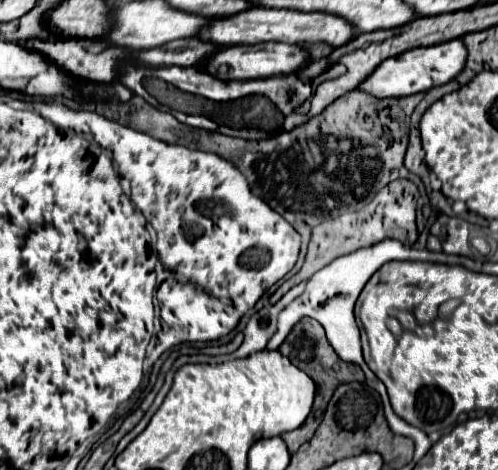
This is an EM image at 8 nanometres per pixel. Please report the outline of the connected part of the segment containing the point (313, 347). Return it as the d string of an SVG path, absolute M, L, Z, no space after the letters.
M302 318L302 320L290 330L290 334L286 336L286 340L282 342L282 346L280 346L278 350L280 350L286 358L290 358L290 362L294 362L294 366L298 366L298 368L304 370L306 374L310 374L310 378L314 378L314 382L316 382L316 398L314 398L314 406L312 406L310 416L308 416L306 422L304 422L302 426L298 426L296 430L282 434L284 442L288 444L290 454L294 454L304 442L308 442L308 440L314 436L316 428L320 426L323 419L322 414L324 414L327 408L332 397L332 392L334 392L340 384L344 384L344 382L354 382L354 380L358 380L358 378L364 378L364 374L362 374L362 370L360 370L358 364L344 362L344 360L340 360L340 358L336 356L334 348L330 346L330 342L328 342L328 338L326 338L326 334L324 334L322 324L316 322L314 318Z

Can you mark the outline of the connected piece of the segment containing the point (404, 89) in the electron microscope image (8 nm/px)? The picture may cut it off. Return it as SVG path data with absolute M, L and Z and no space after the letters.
M462 38L426 46L426 48L406 50L398 56L388 58L386 62L382 62L358 88L360 90L366 88L366 90L370 90L370 94L376 94L378 98L390 98L390 96L396 98L396 96L410 96L414 92L426 92L438 84L446 84L452 78L456 78L462 72L462 68L466 66L466 58L468 58L468 50L466 50L466 44L462 42Z

